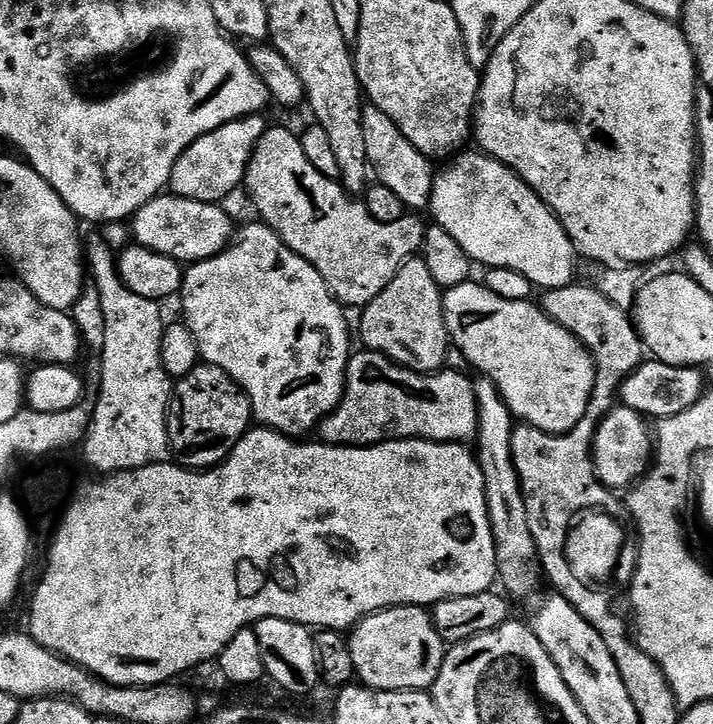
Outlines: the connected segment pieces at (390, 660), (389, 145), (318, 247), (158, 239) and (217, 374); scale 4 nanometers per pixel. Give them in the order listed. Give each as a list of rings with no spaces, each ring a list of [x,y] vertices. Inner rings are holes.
[[[414,604],[384,608],[359,620],[351,629],[348,645],[354,657],[356,680],[363,687],[379,692],[423,692],[431,689],[446,655],[446,643],[435,628],[433,613],[427,607]]]
[[[371,106],[365,107],[364,133],[366,134],[368,162],[374,169],[375,175],[376,172],[380,175],[377,176],[379,183],[390,186],[390,190],[394,190],[394,194],[402,198],[405,209],[427,209],[431,202],[431,192],[435,182],[433,161],[420,153],[414,146],[414,142],[410,142],[410,138],[406,138],[406,134],[402,134],[402,130],[394,126],[391,118],[382,114],[382,110]]]
[[[269,127],[256,144],[254,154],[248,163],[248,173],[244,175],[244,184],[252,195],[252,204],[260,211],[259,219],[269,228],[276,231],[286,246],[294,254],[306,258],[332,291],[332,297],[345,309],[363,310],[390,282],[394,282],[394,274],[402,270],[406,261],[413,259],[423,249],[426,224],[419,220],[419,215],[406,214],[398,218],[398,222],[378,222],[364,205],[363,199],[346,191],[339,180],[331,180],[318,170],[306,158],[302,150],[299,135],[288,128]]]
[[[161,194],[146,202],[130,220],[130,232],[135,243],[158,254],[173,256],[191,266],[197,260],[209,260],[223,252],[234,240],[232,216],[220,204],[194,202],[181,196]]]
[[[199,363],[190,374],[179,377],[175,381],[172,401],[169,402],[168,432],[171,451],[175,459],[183,467],[193,470],[211,470],[221,464],[238,446],[238,442],[250,431],[254,424],[252,403],[250,398],[226,374],[226,370],[218,370],[213,364]]]

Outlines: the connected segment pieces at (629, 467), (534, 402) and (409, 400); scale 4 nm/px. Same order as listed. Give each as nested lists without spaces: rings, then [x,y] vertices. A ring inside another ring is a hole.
[[[616,406],[616,409],[601,422],[597,428],[594,428],[592,438],[592,465],[596,468],[596,476],[604,487],[611,490],[624,488],[628,490],[633,487],[647,473],[654,460],[654,432],[650,427],[649,421],[643,416],[639,416],[634,410],[623,406]]]
[[[469,282],[462,286],[454,286],[444,292],[444,321],[446,322],[446,330],[448,331],[451,347],[460,351],[468,360],[469,365],[473,369],[477,368],[477,373],[480,376],[490,378],[490,382],[494,382],[494,386],[498,386],[498,390],[517,421],[534,426],[538,430],[548,432],[552,436],[562,436],[565,432],[575,432],[583,425],[580,423],[583,422],[584,415],[588,412],[588,407],[594,403],[592,391],[596,385],[596,363],[593,362],[592,355],[584,347],[584,343],[580,341],[580,337],[575,336],[570,330],[566,330],[561,324],[550,319],[539,303],[532,300],[498,298],[498,294],[494,294],[494,290],[487,288],[483,282]]]
[[[353,351],[348,357],[342,402],[318,425],[319,439],[323,443],[368,448],[371,444],[385,444],[388,440],[433,440],[439,444],[458,444],[477,439],[480,431],[478,402],[474,383],[464,377],[463,371],[415,372],[394,363],[381,352],[359,351]]]

